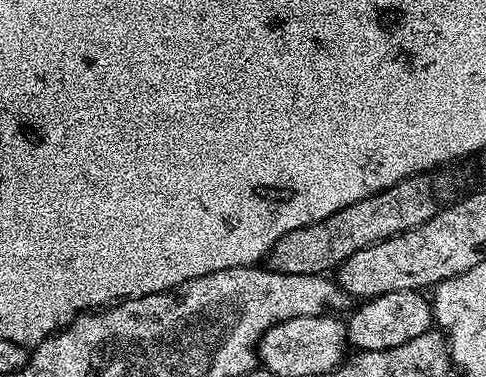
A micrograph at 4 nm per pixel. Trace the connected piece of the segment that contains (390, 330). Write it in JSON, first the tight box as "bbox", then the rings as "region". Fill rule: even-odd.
{"bbox":[346,291,432,352],"region":[[[398,291],[376,295],[358,304],[359,308],[346,320],[347,342],[356,352],[393,349],[421,337],[421,333],[432,330],[430,298],[423,291]]]}

